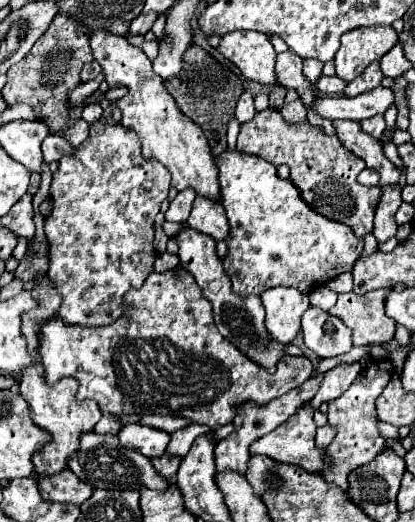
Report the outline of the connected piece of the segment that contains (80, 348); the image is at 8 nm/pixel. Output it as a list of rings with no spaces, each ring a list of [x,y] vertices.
[[[181,265],[165,271],[151,273],[139,289],[127,291],[123,297],[123,317],[107,327],[81,327],[67,325],[57,315],[41,325],[37,339],[37,357],[43,365],[43,377],[49,383],[57,383],[63,377],[79,379],[77,399],[93,399],[99,403],[103,413],[155,413],[155,415],[183,415],[197,423],[217,423],[217,427],[231,423],[239,413],[241,405],[251,401],[259,407],[271,399],[285,395],[293,387],[311,379],[313,363],[301,355],[285,355],[273,373],[251,363],[229,339],[223,339],[213,323],[211,303],[203,299],[203,291]]]

